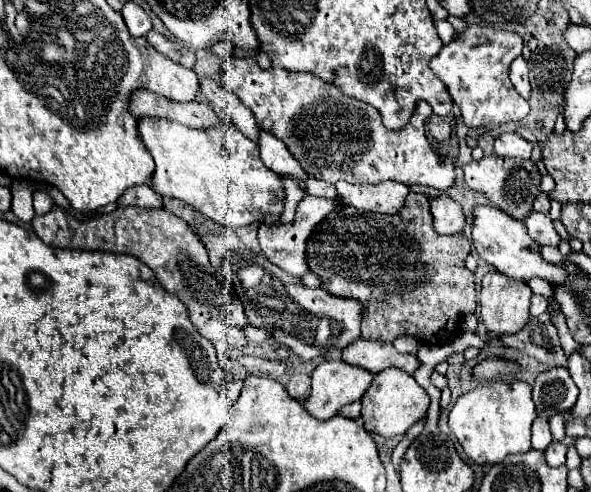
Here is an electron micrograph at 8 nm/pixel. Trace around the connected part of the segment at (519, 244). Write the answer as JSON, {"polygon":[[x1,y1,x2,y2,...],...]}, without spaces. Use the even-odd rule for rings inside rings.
{"polygon":[[475,205,473,207,473,221,471,221,471,243,477,249,479,257,485,259,489,265,493,265,497,271,505,273,507,277,527,281,531,277,543,277,553,285,565,283,567,275,559,265,551,265,541,259,539,245,527,235,525,223,501,213,497,207,489,205]]}

